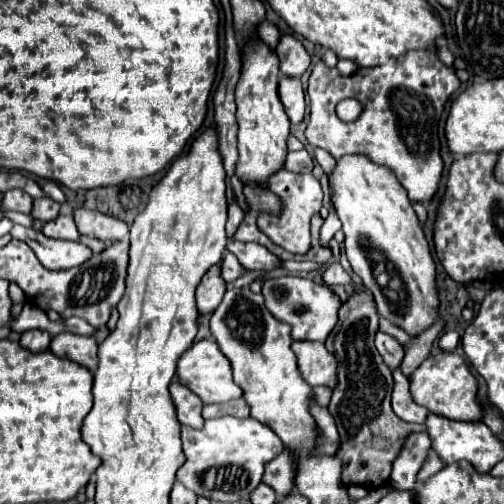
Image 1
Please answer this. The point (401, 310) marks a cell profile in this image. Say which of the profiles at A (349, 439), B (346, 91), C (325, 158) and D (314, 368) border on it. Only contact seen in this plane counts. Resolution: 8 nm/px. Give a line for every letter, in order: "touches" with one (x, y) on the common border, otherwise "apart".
A: touches (374, 301)
B: touches (383, 166)
C: touches (333, 167)
D: apart

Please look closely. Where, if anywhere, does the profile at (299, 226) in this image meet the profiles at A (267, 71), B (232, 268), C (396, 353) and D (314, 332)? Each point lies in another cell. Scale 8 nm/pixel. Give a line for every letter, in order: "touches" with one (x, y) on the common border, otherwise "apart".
A: touches (272, 176)
B: apart
C: apart
D: apart

